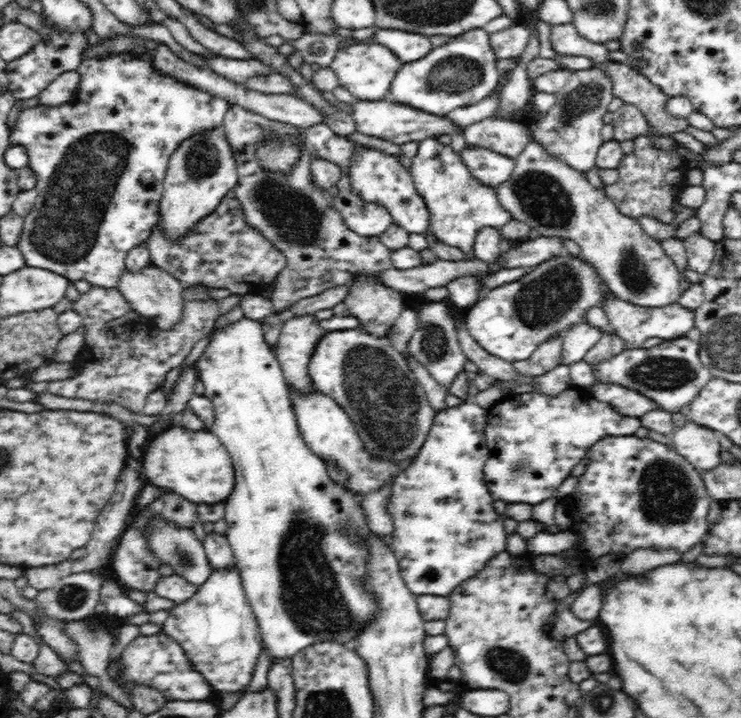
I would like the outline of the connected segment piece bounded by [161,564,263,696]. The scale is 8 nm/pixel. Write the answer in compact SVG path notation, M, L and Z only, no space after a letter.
M236 564L213 571L192 598L170 609L161 632L180 644L216 693L246 691L263 644Z

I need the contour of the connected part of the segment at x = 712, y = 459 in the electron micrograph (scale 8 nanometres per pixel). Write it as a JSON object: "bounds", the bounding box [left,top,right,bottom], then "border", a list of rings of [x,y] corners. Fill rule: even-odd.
{"bounds":[670,421,722,472],"border":[[[690,421],[675,428],[670,437],[676,453],[688,460],[694,469],[701,472],[722,463],[720,442],[715,430]]]}

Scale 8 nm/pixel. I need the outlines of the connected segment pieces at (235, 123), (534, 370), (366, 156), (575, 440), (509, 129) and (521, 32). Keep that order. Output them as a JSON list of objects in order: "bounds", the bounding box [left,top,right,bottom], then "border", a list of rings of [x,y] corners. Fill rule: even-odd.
[{"bounds":[222,105,392,314],"border":[[[229,105],[222,129],[233,149],[237,164],[239,179],[234,187],[234,196],[242,205],[244,219],[254,220],[254,222],[248,222],[248,224],[260,231],[264,238],[274,243],[274,246],[282,251],[282,254],[286,257],[286,266],[282,268],[282,272],[271,283],[274,284],[274,290],[272,290],[269,299],[273,304],[273,314],[285,312],[286,308],[290,308],[293,303],[297,303],[304,298],[322,294],[322,292],[334,287],[348,285],[356,274],[377,274],[392,268],[391,250],[378,237],[363,237],[350,230],[344,224],[342,215],[334,208],[333,198],[328,191],[317,188],[311,180],[310,163],[313,159],[311,158],[312,155],[304,148],[302,128],[269,120],[238,105]],[[270,136],[276,136],[278,139],[292,137],[294,141],[298,141],[302,156],[290,168],[290,172],[286,172],[286,174],[263,170],[261,164],[257,161],[259,142],[270,138]]]},{"bounds":[511,335,563,379],"border":[[[554,335],[554,338],[550,338],[548,342],[540,344],[527,360],[512,362],[511,365],[516,373],[532,379],[547,374],[556,366],[560,366],[562,364],[563,338],[562,335]]]},{"bounds":[347,144,430,234],"border":[[[356,144],[347,176],[353,192],[366,202],[373,202],[387,208],[393,223],[404,228],[409,234],[424,234],[429,230],[430,213],[425,200],[419,196],[409,169],[404,167],[396,156]]]},{"bounds":[483,387,641,504],"border":[[[572,387],[556,396],[538,394],[509,394],[498,400],[488,409],[484,434],[490,455],[483,468],[486,486],[494,500],[507,503],[524,502],[540,504],[547,498],[555,496],[556,490],[576,464],[585,458],[587,451],[609,436],[632,436],[641,426],[639,417],[624,416],[616,412],[609,404],[596,400],[586,389]]]},{"bounds":[462,119,533,158],"border":[[[487,119],[462,130],[470,147],[490,149],[502,156],[518,158],[526,146],[533,144],[528,124],[511,119]]]},{"bounds":[489,22,530,59],"border":[[[516,22],[506,30],[489,33],[490,48],[498,59],[520,57],[528,44],[530,33],[524,22]]]}]

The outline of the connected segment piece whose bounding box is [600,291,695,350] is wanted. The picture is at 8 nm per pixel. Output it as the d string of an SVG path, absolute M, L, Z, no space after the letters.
M608 291L608 295L601 304L601 309L610 318L610 325L614 327L613 334L626 342L626 347L638 349L644 347L644 342L648 338L660 338L663 341L686 337L686 334L695 328L695 312L688 310L680 303L672 303L665 307L641 307L618 297Z

